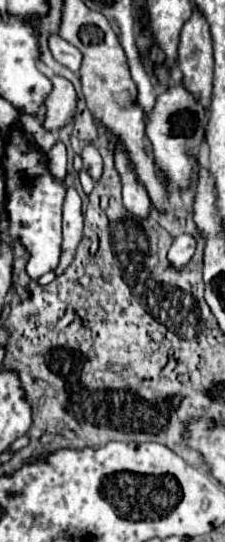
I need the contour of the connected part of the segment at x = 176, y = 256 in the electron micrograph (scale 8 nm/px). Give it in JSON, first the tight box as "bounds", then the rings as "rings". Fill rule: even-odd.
{"bounds":[169,233,197,269],"rings":[[[183,233],[183,235],[175,237],[173,245],[169,249],[169,261],[171,261],[171,265],[175,265],[177,269],[181,269],[183,265],[187,265],[189,259],[193,257],[195,245],[197,245],[197,241],[189,233]]]}

